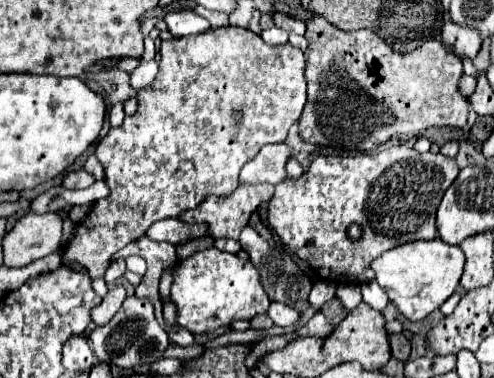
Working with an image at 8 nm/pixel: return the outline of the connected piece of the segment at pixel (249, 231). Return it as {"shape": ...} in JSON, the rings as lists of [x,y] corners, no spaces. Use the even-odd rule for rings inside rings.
{"shape":[[[245,226],[241,236],[239,236],[239,242],[243,246],[243,250],[249,252],[249,260],[257,266],[259,274],[261,274],[261,284],[265,286],[267,294],[271,300],[275,302],[283,302],[295,310],[303,310],[309,306],[309,292],[311,292],[311,280],[307,274],[301,272],[301,268],[293,262],[293,258],[289,254],[281,254],[281,252],[273,252],[271,246],[251,228],[251,226]]]}

